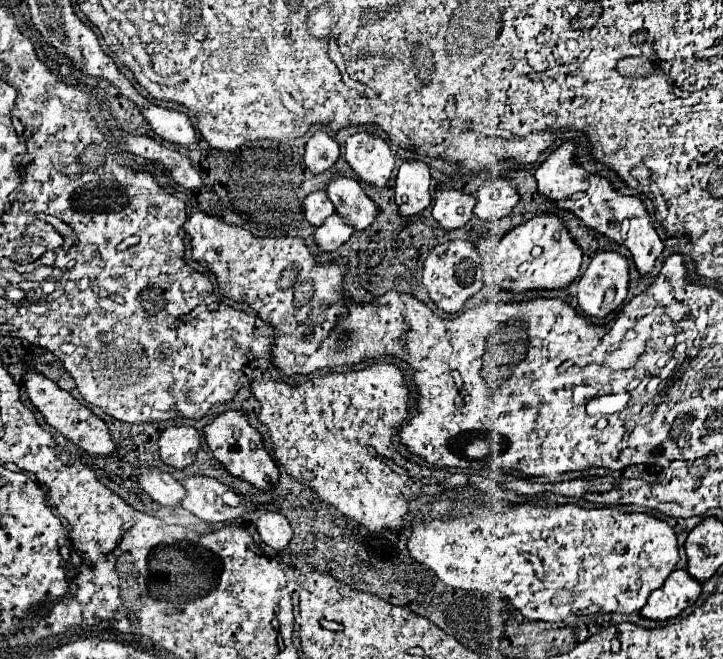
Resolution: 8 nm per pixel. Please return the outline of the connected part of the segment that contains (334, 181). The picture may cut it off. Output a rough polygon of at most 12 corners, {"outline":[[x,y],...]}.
{"outline":[[334,171],[326,187],[354,229],[374,221],[376,205],[362,183]]}

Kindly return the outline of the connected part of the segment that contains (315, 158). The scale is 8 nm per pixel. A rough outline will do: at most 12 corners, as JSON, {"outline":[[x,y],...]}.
{"outline":[[316,131],[306,143],[304,163],[312,173],[330,169],[338,143]]}

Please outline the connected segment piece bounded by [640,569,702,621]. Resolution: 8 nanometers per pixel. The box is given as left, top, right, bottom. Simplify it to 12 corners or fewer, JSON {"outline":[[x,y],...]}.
{"outline":[[676,569],[640,613],[664,621],[698,599],[702,585]]}

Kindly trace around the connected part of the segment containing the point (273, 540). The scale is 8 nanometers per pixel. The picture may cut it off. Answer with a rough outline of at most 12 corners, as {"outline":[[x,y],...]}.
{"outline":[[266,511],[256,529],[272,549],[286,549],[292,529],[282,513]]}

